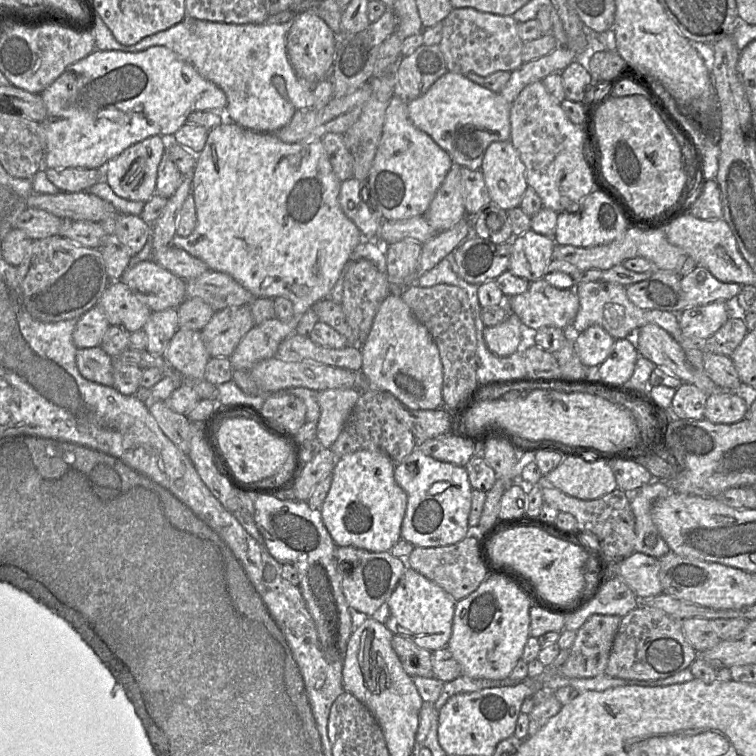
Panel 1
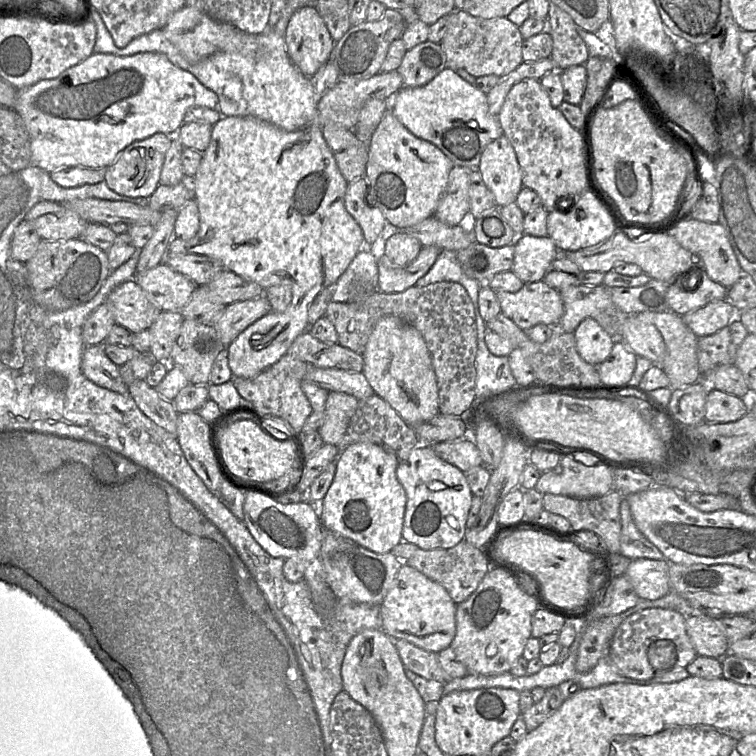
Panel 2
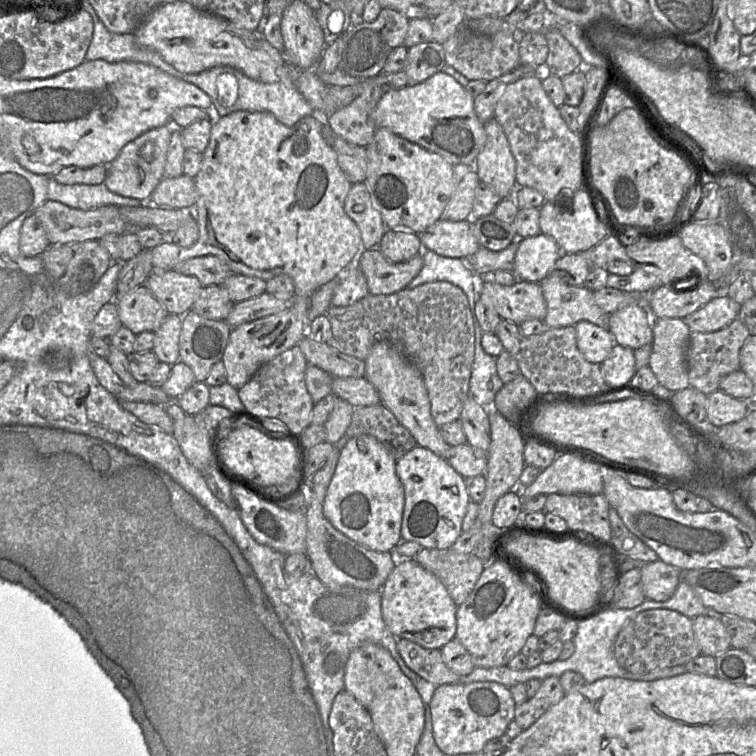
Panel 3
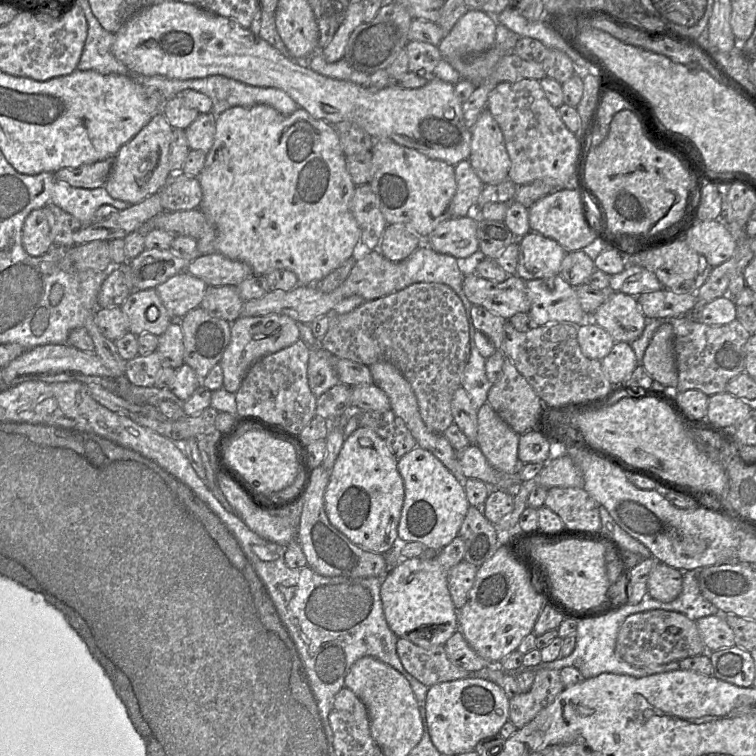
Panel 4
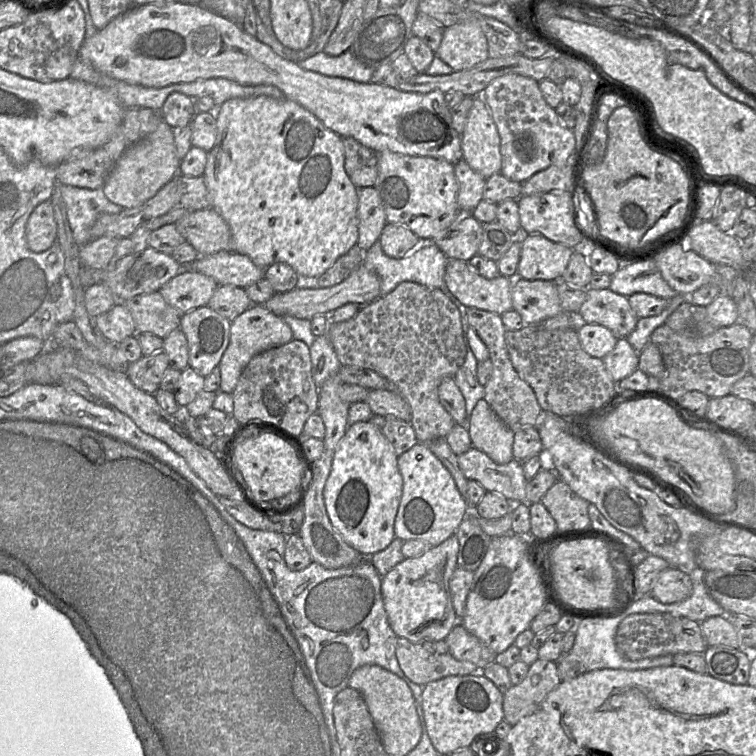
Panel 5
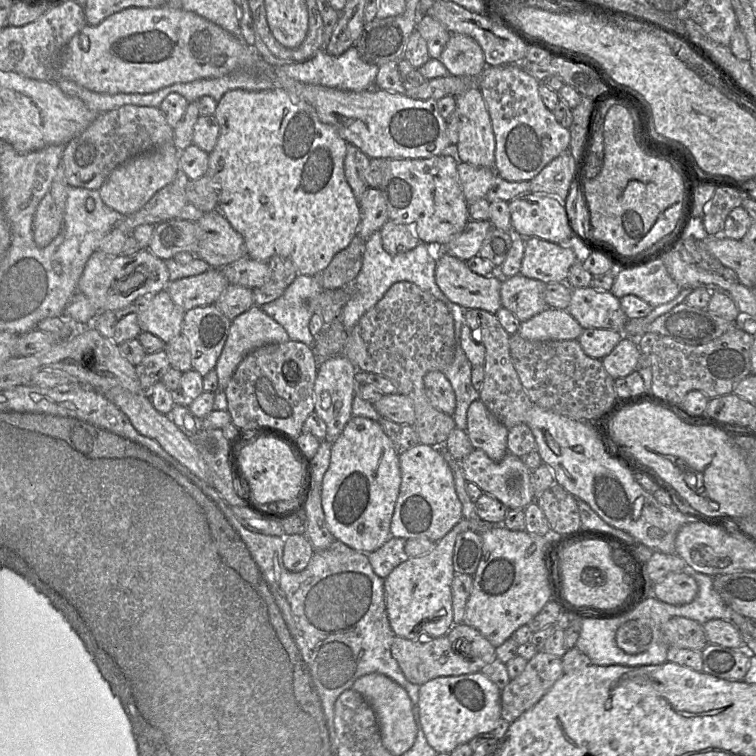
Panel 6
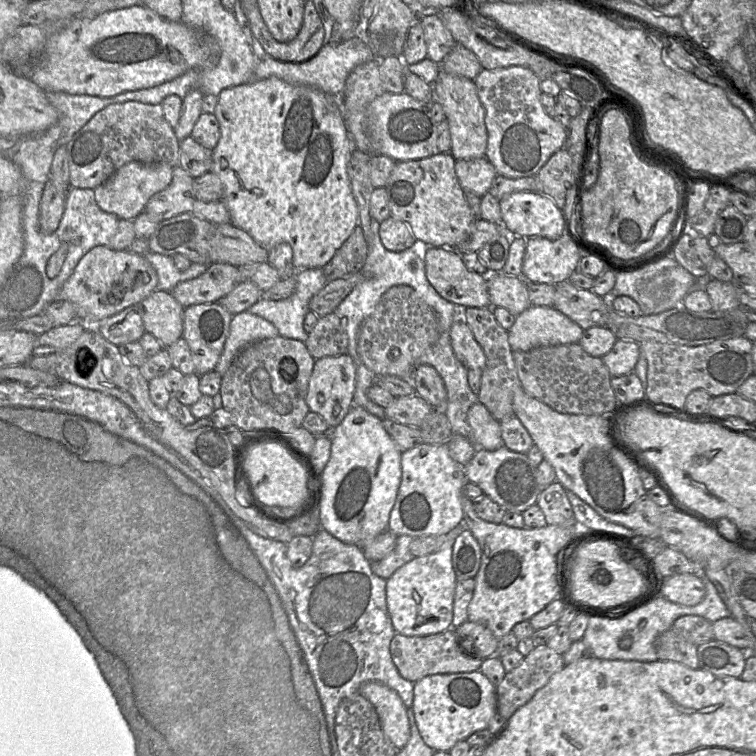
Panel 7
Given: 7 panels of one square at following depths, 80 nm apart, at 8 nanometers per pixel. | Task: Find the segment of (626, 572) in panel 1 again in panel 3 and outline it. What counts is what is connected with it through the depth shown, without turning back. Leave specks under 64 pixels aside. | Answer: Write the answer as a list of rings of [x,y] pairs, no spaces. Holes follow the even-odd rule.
[[[661,560],[641,565],[642,589],[646,599],[664,602],[672,597],[681,581],[681,571]]]

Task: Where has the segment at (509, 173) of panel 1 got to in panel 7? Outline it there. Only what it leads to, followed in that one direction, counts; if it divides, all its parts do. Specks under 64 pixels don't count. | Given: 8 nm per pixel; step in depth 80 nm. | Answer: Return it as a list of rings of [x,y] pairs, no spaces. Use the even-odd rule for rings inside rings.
[[[440,70],[432,84],[432,102],[439,103],[444,110],[451,136],[450,154],[456,160],[485,157],[488,139],[485,109],[479,100],[474,80]]]

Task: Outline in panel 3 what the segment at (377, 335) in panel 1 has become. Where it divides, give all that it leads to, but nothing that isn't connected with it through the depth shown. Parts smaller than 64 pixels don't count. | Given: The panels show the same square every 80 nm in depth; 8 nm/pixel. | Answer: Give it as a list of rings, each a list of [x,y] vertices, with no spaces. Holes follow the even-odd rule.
[[[377,341],[365,359],[365,379],[378,391],[384,404],[412,434],[417,445],[443,456],[449,445],[432,418],[430,400],[421,372],[387,341]]]

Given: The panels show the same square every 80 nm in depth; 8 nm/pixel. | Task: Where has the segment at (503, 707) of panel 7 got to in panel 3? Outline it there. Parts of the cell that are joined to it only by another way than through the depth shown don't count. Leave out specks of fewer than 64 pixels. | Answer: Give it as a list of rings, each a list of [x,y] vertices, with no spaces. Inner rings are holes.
[[[546,677],[541,680],[539,690],[532,698],[527,699],[520,705],[516,705],[514,721],[522,730],[526,730],[550,707],[557,704],[565,694],[566,692],[561,685],[560,677]]]

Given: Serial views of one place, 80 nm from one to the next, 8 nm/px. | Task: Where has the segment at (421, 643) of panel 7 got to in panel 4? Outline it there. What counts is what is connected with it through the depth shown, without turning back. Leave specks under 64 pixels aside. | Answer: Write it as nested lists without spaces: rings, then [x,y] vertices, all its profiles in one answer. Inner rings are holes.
[[[398,638],[396,651],[405,670],[427,687],[475,674],[453,664],[446,655],[444,645],[423,648]]]

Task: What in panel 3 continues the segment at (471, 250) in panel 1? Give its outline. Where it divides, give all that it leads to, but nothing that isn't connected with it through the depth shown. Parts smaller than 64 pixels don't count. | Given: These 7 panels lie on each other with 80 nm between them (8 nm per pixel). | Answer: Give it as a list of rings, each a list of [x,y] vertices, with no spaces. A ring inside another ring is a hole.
[[[515,234],[514,242],[511,242],[504,250],[491,251],[480,247],[473,255],[463,259],[476,275],[495,270],[512,272],[517,247],[522,239],[524,238]]]

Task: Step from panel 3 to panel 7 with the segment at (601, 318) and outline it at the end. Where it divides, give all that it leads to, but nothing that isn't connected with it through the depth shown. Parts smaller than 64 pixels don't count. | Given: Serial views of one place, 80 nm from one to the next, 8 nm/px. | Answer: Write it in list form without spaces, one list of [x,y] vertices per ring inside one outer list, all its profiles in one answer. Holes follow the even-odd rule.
[[[501,272],[481,274],[487,280],[488,294],[492,307],[507,309],[514,316],[531,307],[527,281],[522,277],[507,276]]]

